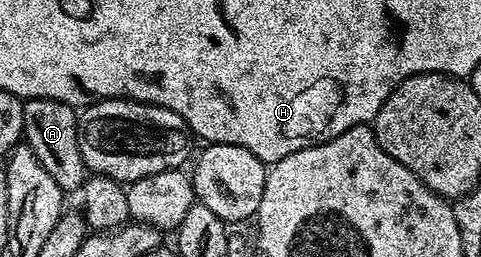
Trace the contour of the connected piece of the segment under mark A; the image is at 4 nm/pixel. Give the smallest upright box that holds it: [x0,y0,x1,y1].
[24,98,86,194]

